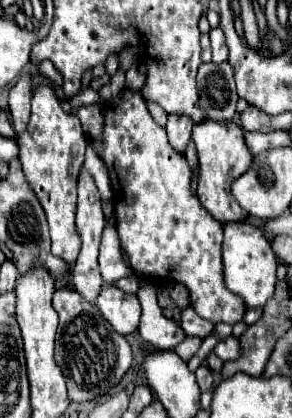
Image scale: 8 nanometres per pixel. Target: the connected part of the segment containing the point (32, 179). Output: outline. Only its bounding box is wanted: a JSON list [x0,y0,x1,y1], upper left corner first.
[16,85,88,263]

